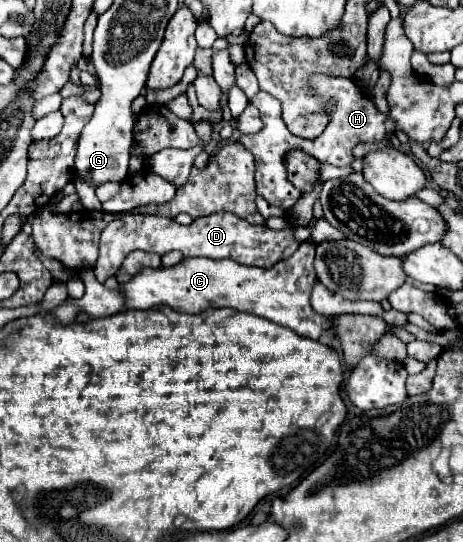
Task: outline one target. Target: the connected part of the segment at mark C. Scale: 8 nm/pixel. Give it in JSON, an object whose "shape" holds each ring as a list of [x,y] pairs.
{"shape":[[[304,242],[292,258],[278,262],[274,268],[242,266],[234,260],[210,260],[210,258],[184,258],[174,268],[142,270],[130,282],[120,286],[126,308],[148,310],[152,306],[170,306],[176,312],[200,314],[208,308],[234,308],[240,312],[262,316],[274,324],[292,328],[296,334],[318,340],[324,330],[332,328],[332,318],[314,312],[310,304],[312,286],[318,282],[314,262],[314,244]]]}

